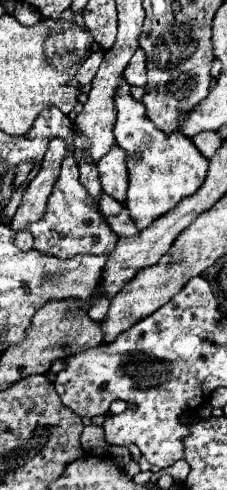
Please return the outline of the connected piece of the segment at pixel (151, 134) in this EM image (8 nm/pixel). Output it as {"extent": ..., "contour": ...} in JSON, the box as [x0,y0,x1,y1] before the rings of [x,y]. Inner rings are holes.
{"extent":[114,81,208,229],"contour":[[[124,81],[122,87],[118,89],[118,95],[116,95],[116,101],[114,101],[116,103],[116,111],[118,111],[118,119],[116,119],[116,125],[114,125],[114,135],[116,135],[116,145],[120,145],[126,151],[126,165],[128,165],[128,175],[130,175],[126,209],[130,211],[130,215],[136,221],[138,229],[146,229],[154,219],[158,219],[164,213],[168,213],[170,209],[174,209],[182,197],[196,193],[196,189],[206,179],[208,159],[196,149],[192,139],[188,139],[186,135],[182,135],[178,131],[166,135],[164,131],[156,129],[152,125],[152,121],[148,121],[148,117],[144,113],[146,111],[144,105],[140,101],[134,101],[130,97],[128,89],[130,89],[130,85]]]}

